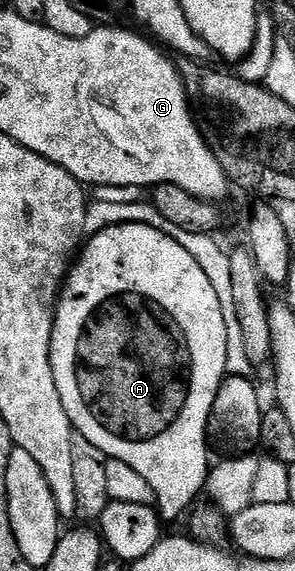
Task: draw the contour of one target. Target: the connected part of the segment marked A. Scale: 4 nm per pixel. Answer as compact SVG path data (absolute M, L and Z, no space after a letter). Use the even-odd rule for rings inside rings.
M122 224L93 234L83 243L74 265L64 279L56 304L52 324L54 384L58 388L62 408L66 408L66 416L72 422L73 431L90 440L90 444L101 450L105 458L122 460L122 464L130 464L134 472L139 472L146 479L146 484L154 488L155 505L165 523L172 522L175 518L183 519L199 499L196 497L199 494L201 497L208 485L208 424L210 425L215 397L225 380L227 369L226 320L222 316L222 304L218 304L218 292L214 292L214 287L206 277L206 272L202 272L198 260L194 260L194 256L190 256L190 252L186 252L186 248L178 244L178 240L146 224Z

